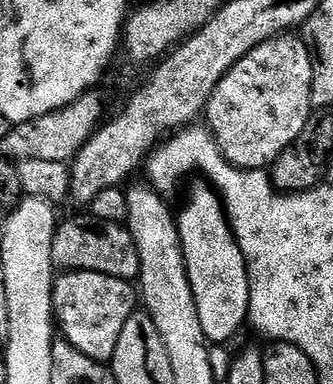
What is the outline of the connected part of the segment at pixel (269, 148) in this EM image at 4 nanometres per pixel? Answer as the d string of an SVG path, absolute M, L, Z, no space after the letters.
M277 35L234 63L214 87L206 128L221 155L235 168L264 171L298 139L313 112L311 56L299 36Z

